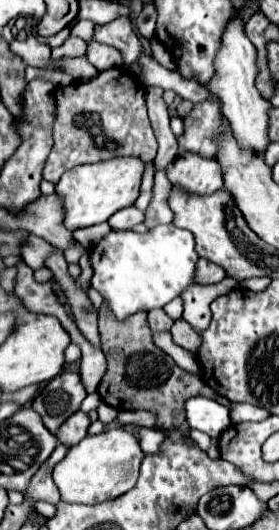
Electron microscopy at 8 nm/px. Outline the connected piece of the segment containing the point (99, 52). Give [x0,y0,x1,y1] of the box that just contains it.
[85,41,123,71]

